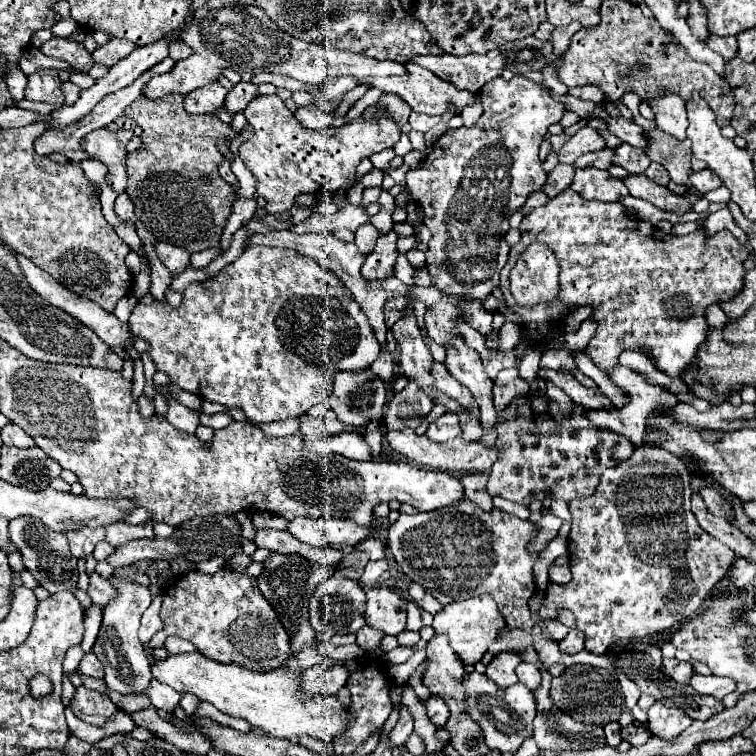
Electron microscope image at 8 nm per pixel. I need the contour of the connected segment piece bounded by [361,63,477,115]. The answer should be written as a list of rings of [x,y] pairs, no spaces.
[[[405,65],[407,73],[401,77],[379,77],[379,79],[369,79],[369,81],[361,81],[361,83],[369,83],[371,87],[379,87],[383,93],[397,93],[403,101],[407,101],[411,105],[413,111],[417,113],[427,113],[427,115],[445,115],[449,111],[449,107],[453,107],[457,113],[463,111],[465,105],[473,105],[477,101],[475,93],[469,93],[465,89],[457,89],[453,83],[443,81],[441,77],[437,77],[433,71],[419,67],[419,65]]]

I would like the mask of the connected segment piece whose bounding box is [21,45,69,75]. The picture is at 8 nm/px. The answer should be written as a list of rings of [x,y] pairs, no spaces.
[[[33,45],[25,51],[25,55],[21,57],[21,71],[25,75],[31,75],[35,73],[37,69],[69,69],[67,65],[63,65],[63,61],[57,61],[57,59],[51,59],[51,57],[45,57],[39,49],[35,49]]]

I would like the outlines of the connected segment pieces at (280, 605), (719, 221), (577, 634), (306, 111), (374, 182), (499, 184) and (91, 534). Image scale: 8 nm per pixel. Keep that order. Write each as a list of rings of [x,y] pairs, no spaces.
[[[271,553],[263,561],[263,573],[257,577],[259,591],[273,605],[273,609],[277,611],[277,615],[279,615],[281,623],[285,625],[287,633],[291,635],[291,639],[293,639],[293,655],[297,651],[301,651],[301,647],[305,647],[305,645],[315,641],[313,627],[309,625],[307,605],[309,605],[309,597],[313,595],[313,589],[317,589],[317,585],[321,585],[321,581],[325,581],[329,575],[333,575],[331,567],[323,567],[319,563],[311,563],[309,559],[305,559],[301,555]]]
[[[723,208],[709,215],[707,221],[705,221],[705,231],[707,231],[707,233],[717,233],[719,229],[733,231],[733,235],[738,236],[738,241],[741,244],[747,242],[746,233],[737,226],[728,208]]]
[[[571,629],[571,631],[559,641],[559,649],[561,649],[563,653],[579,653],[579,651],[583,651],[583,641],[585,641],[583,633],[581,633],[579,629]]]
[[[313,99],[311,105],[303,105],[303,107],[297,107],[295,111],[295,117],[309,129],[327,129],[333,125],[333,113],[325,113],[319,109],[317,105],[317,99]]]
[[[371,169],[367,175],[363,175],[363,179],[360,182],[363,187],[379,187],[379,185],[382,185],[385,175],[387,173],[383,169]]]
[[[515,75],[509,81],[495,77],[483,85],[479,97],[483,103],[483,115],[479,121],[469,129],[449,129],[445,135],[441,135],[423,165],[407,173],[407,189],[413,201],[421,205],[423,223],[433,235],[427,251],[427,269],[435,281],[435,287],[445,293],[467,295],[483,301],[499,283],[499,273],[507,263],[509,245],[503,241],[503,235],[509,231],[507,219],[533,191],[541,191],[541,185],[545,185],[539,145],[547,133],[547,127],[559,123],[565,107],[549,95],[547,87],[527,79],[525,75]]]
[[[79,525],[79,529],[69,529],[63,531],[69,547],[71,547],[71,555],[77,559],[89,557],[91,551],[95,549],[95,545],[105,539],[105,529],[103,527],[87,527],[87,525]]]

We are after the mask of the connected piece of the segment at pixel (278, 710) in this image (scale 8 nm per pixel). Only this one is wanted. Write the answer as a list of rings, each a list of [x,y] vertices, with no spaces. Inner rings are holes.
[[[195,651],[195,653],[169,655],[167,659],[155,661],[153,667],[151,667],[151,673],[159,683],[165,683],[179,693],[193,693],[201,701],[209,701],[211,705],[215,705],[221,713],[231,715],[231,717],[247,719],[253,727],[261,727],[269,735],[275,735],[275,737],[281,737],[281,739],[297,739],[299,735],[311,735],[311,737],[317,737],[317,739],[323,739],[323,741],[333,741],[335,735],[341,735],[347,729],[347,709],[335,699],[335,695],[305,697],[299,691],[299,683],[297,683],[299,675],[291,673],[285,665],[281,669],[275,669],[275,671],[255,673],[255,671],[243,669],[241,665],[235,665],[235,663],[223,665],[223,663],[211,661],[205,655],[201,655],[199,651]]]

